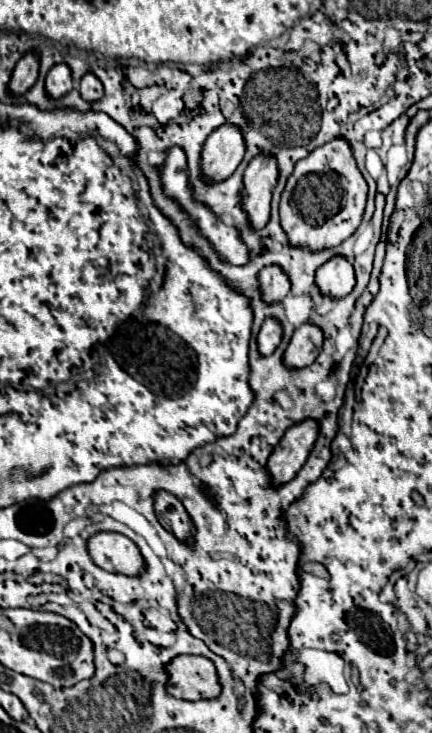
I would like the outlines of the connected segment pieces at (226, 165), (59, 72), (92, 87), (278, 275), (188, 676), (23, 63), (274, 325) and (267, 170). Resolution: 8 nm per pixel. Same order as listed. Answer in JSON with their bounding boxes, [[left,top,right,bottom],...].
[[201,123,245,181],[45,63,73,99],[79,71,103,101],[259,265,291,303],[167,655,221,701],[9,51,39,95],[257,317,283,355],[243,153,279,229]]

